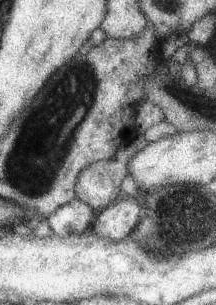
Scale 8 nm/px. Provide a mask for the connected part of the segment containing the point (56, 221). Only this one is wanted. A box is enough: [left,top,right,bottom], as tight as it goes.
[47,197,93,236]

